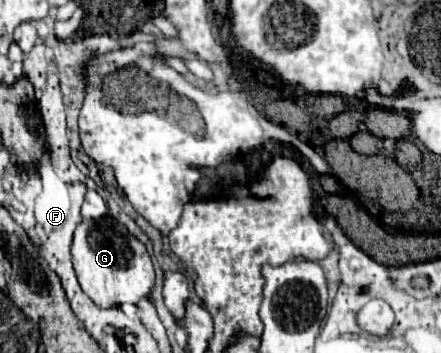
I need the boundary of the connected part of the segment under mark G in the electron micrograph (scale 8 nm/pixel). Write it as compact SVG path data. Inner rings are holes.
M104 217L104 227L100 227L98 221L82 221L78 225L74 233L74 243L72 243L72 261L74 261L74 271L78 275L82 291L102 309L118 307L122 303L138 305L142 299L148 299L154 289L156 275L154 275L154 267L146 247L114 217Z

